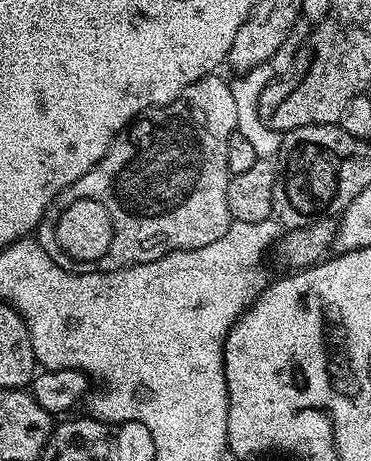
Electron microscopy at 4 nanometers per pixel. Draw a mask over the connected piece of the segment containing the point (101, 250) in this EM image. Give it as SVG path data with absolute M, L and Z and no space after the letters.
M212 74L193 82L177 99L160 108L150 108L136 116L109 146L109 150L96 164L90 168L77 182L73 182L55 197L55 201L47 207L47 213L37 225L39 245L61 266L70 272L112 272L118 268L126 268L129 264L144 264L150 260L161 258L170 252L180 252L190 248L209 246L209 242L217 242L221 234L229 230L232 218L229 214L229 198L227 187L232 175L229 170L229 138L237 130L237 105L233 102L233 90L230 83L222 80L219 74Z

